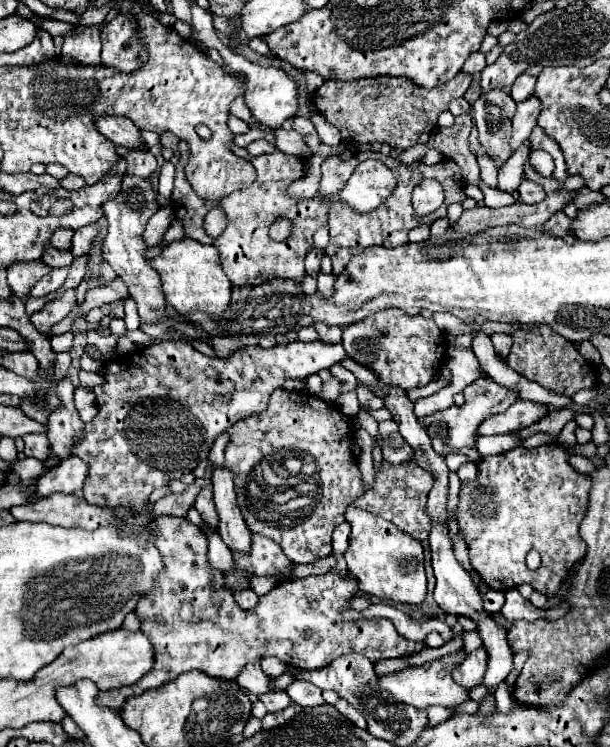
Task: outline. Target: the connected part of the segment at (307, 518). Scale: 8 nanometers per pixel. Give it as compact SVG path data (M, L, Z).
M276 390L264 412L238 420L226 434L230 438L224 450L226 466L234 474L234 490L248 530L278 542L282 552L298 564L310 564L330 556L334 528L344 522L348 504L364 494L358 460L350 450L354 440L352 420L344 416L338 406L324 402L314 394L310 396L306 390Z

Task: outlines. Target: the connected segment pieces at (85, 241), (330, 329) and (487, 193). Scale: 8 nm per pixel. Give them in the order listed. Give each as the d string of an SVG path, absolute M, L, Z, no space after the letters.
M88 224L80 230L74 232L74 238L72 238L72 256L84 256L90 252L96 236L100 232L100 224Z
M314 324L318 334L320 334L320 340L326 342L326 344L338 344L340 338L342 338L342 328L336 328L336 326L326 326L326 324Z
M482 182L479 188L484 195L483 201L486 206L510 206L510 204L514 204L514 200L516 200L512 194L504 194L504 192L500 192L500 190L496 190L496 188L490 188L488 184Z

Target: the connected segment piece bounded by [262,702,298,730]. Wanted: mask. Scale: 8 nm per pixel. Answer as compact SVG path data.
M292 702L286 710L280 710L280 712L274 712L274 714L266 714L264 718L262 718L262 728L264 730L270 730L270 728L276 728L276 726L282 726L282 724L286 724L294 714L296 714L296 704Z

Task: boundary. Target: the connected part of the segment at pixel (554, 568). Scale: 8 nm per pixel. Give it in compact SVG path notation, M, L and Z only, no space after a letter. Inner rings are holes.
M544 444L544 446L532 448L532 450L530 450L530 448L514 448L514 450L506 452L506 454L480 458L478 464L476 464L476 466L478 466L478 476L476 476L476 480L472 480L472 482L462 482L460 500L458 500L458 508L456 508L456 512L454 512L454 518L456 518L458 528L460 528L460 532L462 532L464 540L466 540L466 544L468 544L472 568L480 574L480 578L482 578L492 590L512 590L512 588L516 588L516 586L520 586L520 584L530 584L534 590L542 592L546 598L554 598L554 596L560 592L560 588L566 584L566 580L570 578L570 572L574 570L574 564L576 564L578 560L584 560L584 556L586 556L586 544L582 542L582 538L580 538L580 534L578 534L578 526L580 526L580 522L582 522L582 518L584 518L584 512L586 512L586 506L588 506L590 480L588 480L586 474L580 474L580 472L572 470L572 466L568 464L568 458L570 458L570 452L564 450L564 448L558 446L558 444ZM532 548L536 548L536 550L540 552L540 556L542 556L542 564L540 564L540 568L534 570L534 572L526 566L526 554L528 554Z

